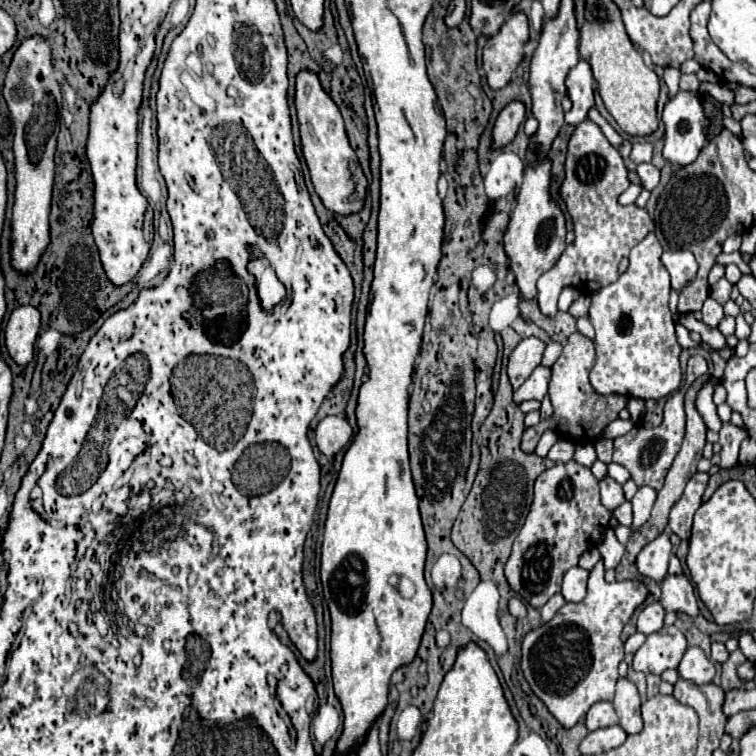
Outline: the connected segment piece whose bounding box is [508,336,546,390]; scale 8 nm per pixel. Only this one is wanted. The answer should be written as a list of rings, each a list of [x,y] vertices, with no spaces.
[[[524,338],[510,354],[508,360],[508,376],[510,382],[516,388],[522,386],[522,382],[532,374],[532,370],[542,362],[542,352],[544,352],[546,344],[540,338]]]

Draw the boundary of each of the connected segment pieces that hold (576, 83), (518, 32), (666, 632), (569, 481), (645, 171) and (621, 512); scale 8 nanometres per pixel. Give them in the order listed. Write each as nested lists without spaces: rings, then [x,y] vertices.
[[[580,60],[568,74],[568,96],[572,100],[572,110],[565,113],[566,124],[580,124],[588,120],[588,110],[594,108],[594,78],[590,66]]]
[[[514,12],[500,30],[488,38],[482,50],[482,68],[490,88],[500,90],[510,82],[524,58],[524,44],[528,38],[528,18],[524,12]]]
[[[664,626],[646,638],[644,646],[634,654],[632,668],[646,674],[662,674],[668,668],[678,668],[686,650],[684,634],[676,626]]]
[[[570,460],[542,472],[534,484],[534,502],[528,520],[514,540],[512,554],[504,566],[510,588],[526,604],[542,608],[560,592],[564,572],[578,566],[580,554],[600,544],[608,522],[610,512],[600,502],[600,486],[588,466]]]
[[[640,164],[636,168],[636,174],[640,176],[642,184],[646,190],[654,190],[658,186],[658,180],[660,180],[660,170],[654,166],[654,164]]]
[[[624,502],[616,512],[614,512],[614,516],[618,518],[618,522],[622,524],[622,526],[632,526],[632,506],[630,506],[630,502]]]

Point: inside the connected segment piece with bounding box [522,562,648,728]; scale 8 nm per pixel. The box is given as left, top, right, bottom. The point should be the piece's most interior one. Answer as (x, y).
(571, 662)

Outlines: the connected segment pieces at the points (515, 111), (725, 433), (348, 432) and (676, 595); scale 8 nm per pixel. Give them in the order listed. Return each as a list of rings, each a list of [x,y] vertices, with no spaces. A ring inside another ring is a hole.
[[[510,102],[498,116],[494,124],[494,148],[506,146],[514,140],[518,126],[522,124],[526,116],[526,106],[522,102]]]
[[[730,422],[722,426],[720,430],[720,444],[722,444],[722,452],[720,452],[720,468],[724,470],[730,470],[738,464],[738,446],[740,442],[748,438],[748,432],[744,428],[738,428],[738,426],[732,426]]]
[[[326,416],[316,428],[316,444],[324,456],[332,458],[346,446],[346,442],[350,442],[352,434],[354,430],[346,418]]]
[[[666,576],[662,582],[660,604],[666,612],[682,612],[688,616],[698,616],[698,600],[694,588],[686,576]]]

